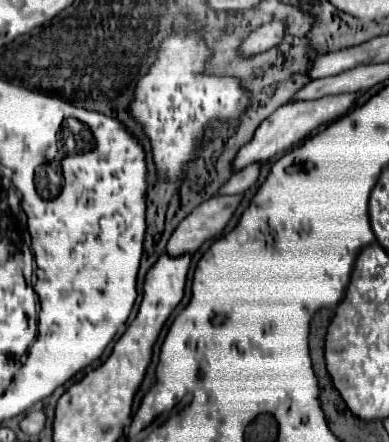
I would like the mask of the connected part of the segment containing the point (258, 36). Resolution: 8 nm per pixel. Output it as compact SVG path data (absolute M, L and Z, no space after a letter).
M275 19L275 21L267 23L267 25L261 25L259 29L251 31L249 37L241 43L239 53L241 53L243 57L251 57L251 55L269 51L271 47L275 47L275 45L281 43L283 35L285 35L285 23Z

